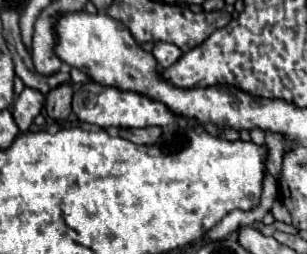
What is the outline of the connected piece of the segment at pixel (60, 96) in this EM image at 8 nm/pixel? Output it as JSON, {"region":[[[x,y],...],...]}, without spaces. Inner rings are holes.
{"region":[[[62,83],[46,95],[46,113],[54,121],[64,121],[72,113],[72,85]]]}

